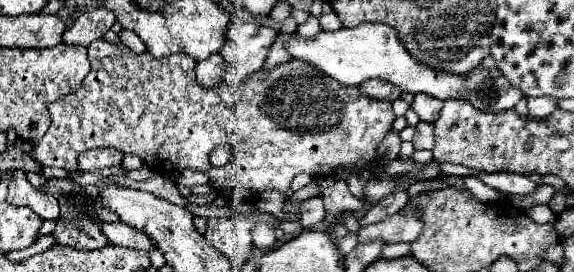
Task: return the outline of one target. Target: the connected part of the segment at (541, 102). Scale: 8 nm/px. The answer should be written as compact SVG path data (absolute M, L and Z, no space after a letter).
M548 96L528 98L528 114L534 118L544 118L544 116L552 114L552 110L556 110L556 106L558 106L558 102Z

